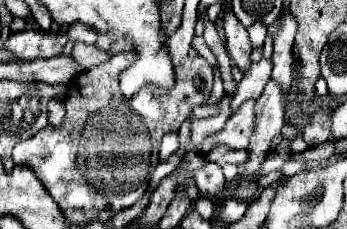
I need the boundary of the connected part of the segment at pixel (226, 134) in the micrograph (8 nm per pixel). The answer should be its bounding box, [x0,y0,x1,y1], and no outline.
[198,101,254,155]

